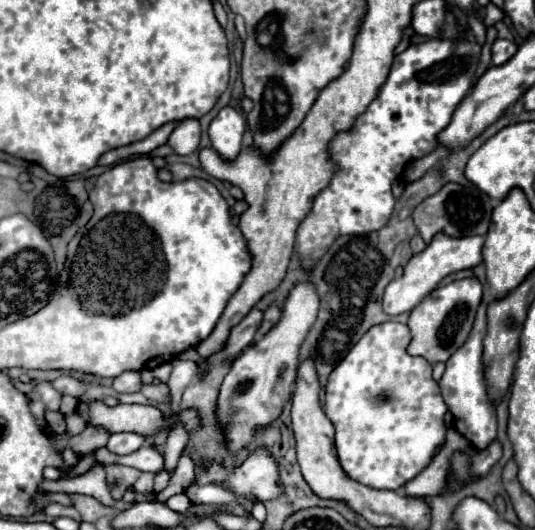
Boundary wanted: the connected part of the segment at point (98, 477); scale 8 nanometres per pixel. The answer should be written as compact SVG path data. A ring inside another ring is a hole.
M94 465L90 471L86 471L84 475L78 477L62 477L58 481L42 481L40 491L62 491L62 493L82 493L82 495L90 495L96 497L100 503L110 505L114 509L128 509L132 503L126 501L114 501L108 493L108 485L106 485L106 471L102 465Z

